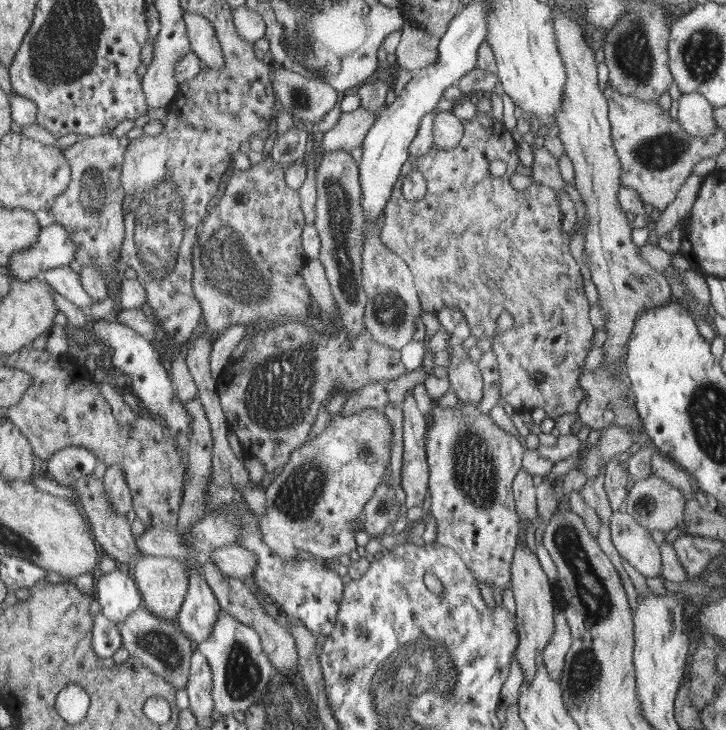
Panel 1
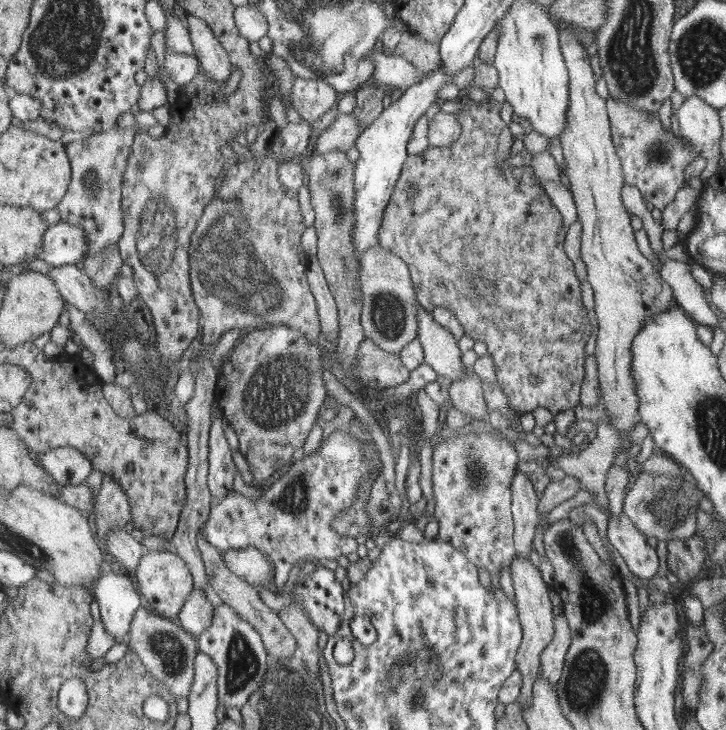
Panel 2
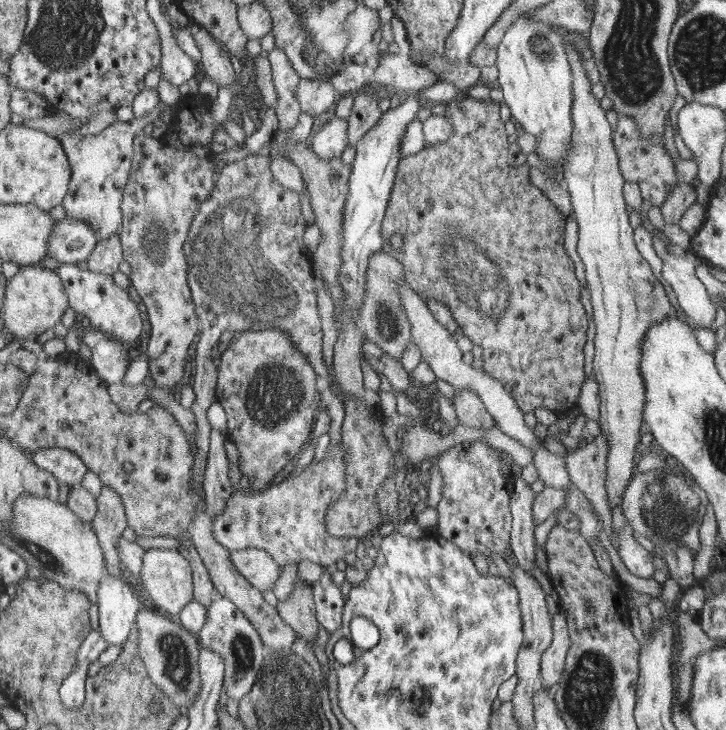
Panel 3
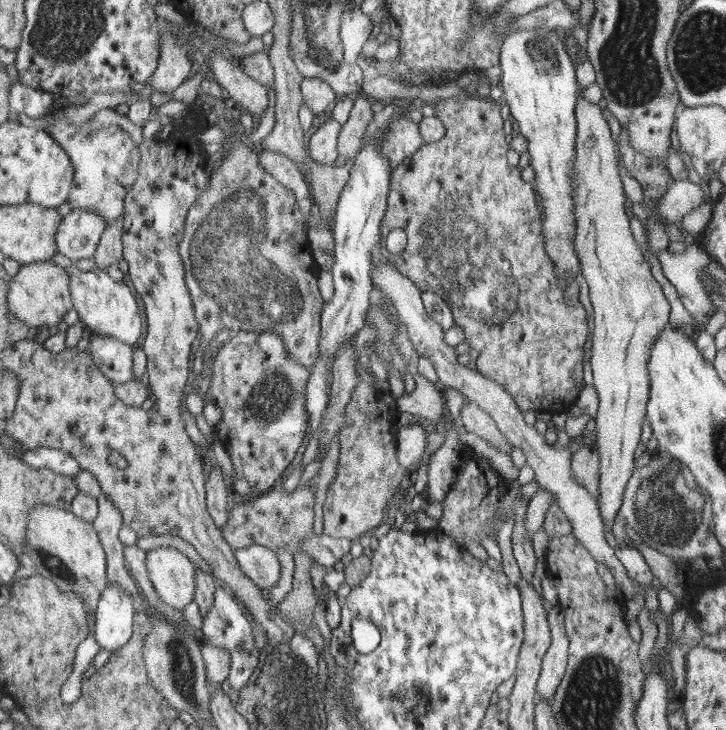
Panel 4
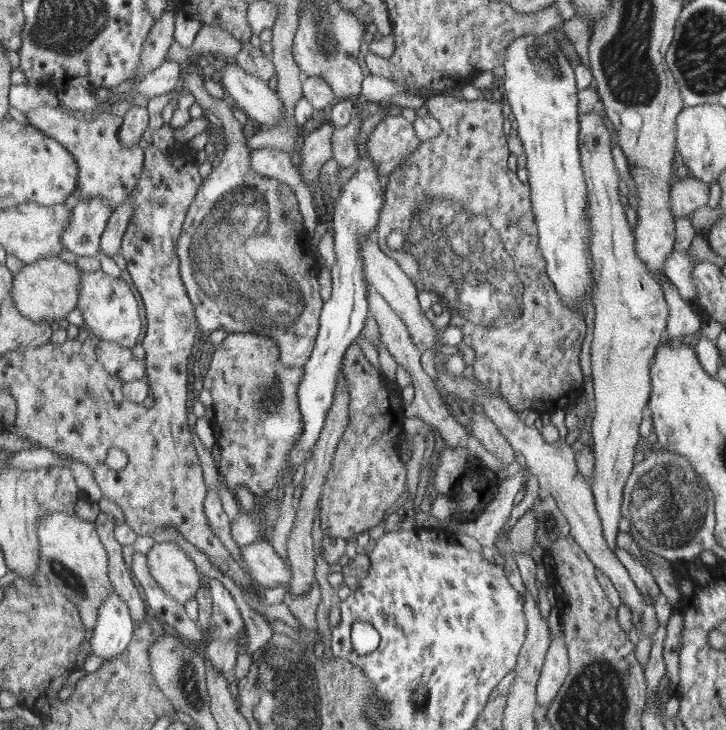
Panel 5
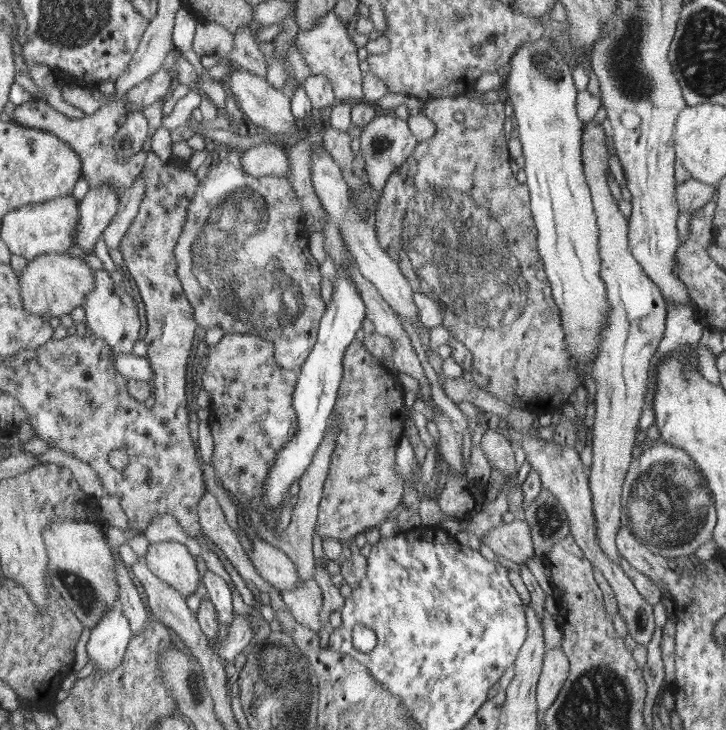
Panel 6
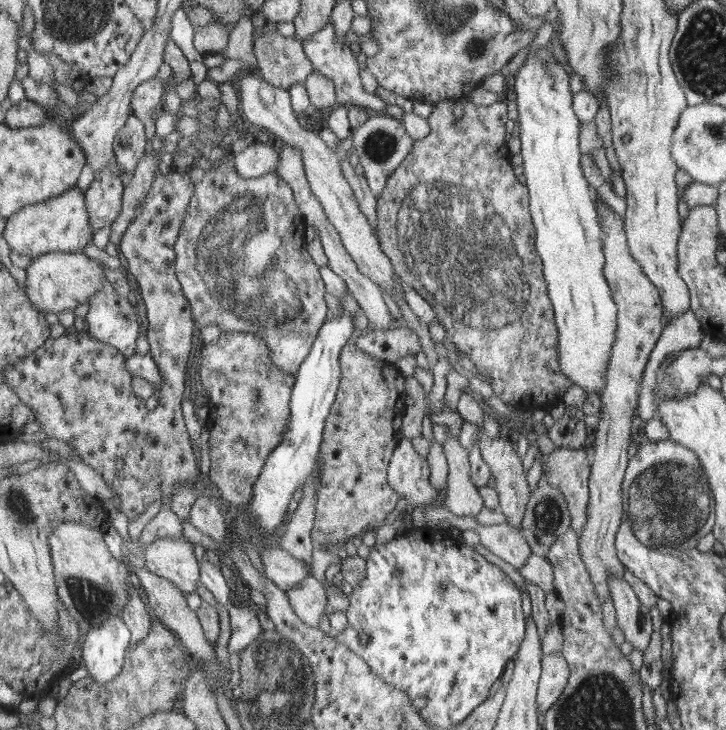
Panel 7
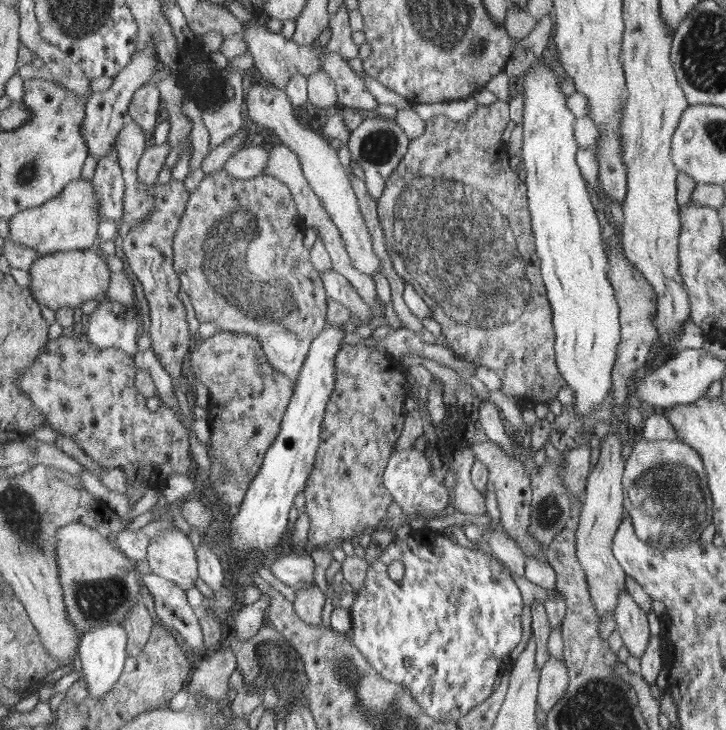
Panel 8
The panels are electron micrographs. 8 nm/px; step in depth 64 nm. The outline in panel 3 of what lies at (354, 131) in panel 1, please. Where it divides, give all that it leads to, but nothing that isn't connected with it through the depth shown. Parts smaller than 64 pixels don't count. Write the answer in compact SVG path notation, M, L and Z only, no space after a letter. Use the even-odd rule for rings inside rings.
M330 116L330 119L311 138L311 150L323 160L339 157L346 148L348 122Z

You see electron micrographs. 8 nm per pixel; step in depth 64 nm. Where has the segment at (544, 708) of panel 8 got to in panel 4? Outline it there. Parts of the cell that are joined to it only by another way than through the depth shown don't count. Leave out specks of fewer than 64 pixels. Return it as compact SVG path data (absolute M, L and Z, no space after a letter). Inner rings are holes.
M554 605L548 612L551 629L551 646L547 648L542 660L542 674L538 681L538 696L551 701L562 678L566 674L569 658L569 640L565 631L565 620L562 610Z

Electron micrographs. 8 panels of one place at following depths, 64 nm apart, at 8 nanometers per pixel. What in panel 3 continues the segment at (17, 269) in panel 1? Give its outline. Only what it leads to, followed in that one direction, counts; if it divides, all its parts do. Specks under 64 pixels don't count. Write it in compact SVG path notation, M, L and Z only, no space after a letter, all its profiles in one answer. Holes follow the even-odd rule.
M65 217L51 228L47 258L62 264L76 264L89 259L96 244L95 233L85 221Z

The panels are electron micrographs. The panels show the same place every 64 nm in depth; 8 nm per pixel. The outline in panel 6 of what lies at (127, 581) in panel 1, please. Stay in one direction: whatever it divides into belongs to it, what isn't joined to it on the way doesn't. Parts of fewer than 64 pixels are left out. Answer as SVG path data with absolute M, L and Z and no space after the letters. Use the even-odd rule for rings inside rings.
M115 604L109 607L106 614L90 629L85 647L87 657L93 663L93 672L107 674L117 668L132 635L121 606Z

